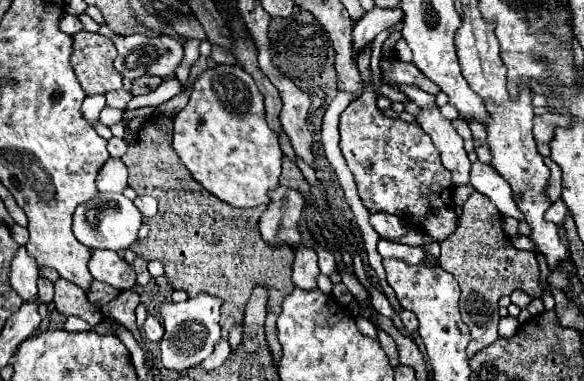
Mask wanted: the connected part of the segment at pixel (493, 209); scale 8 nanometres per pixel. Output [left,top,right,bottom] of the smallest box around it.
[441,192,541,358]

